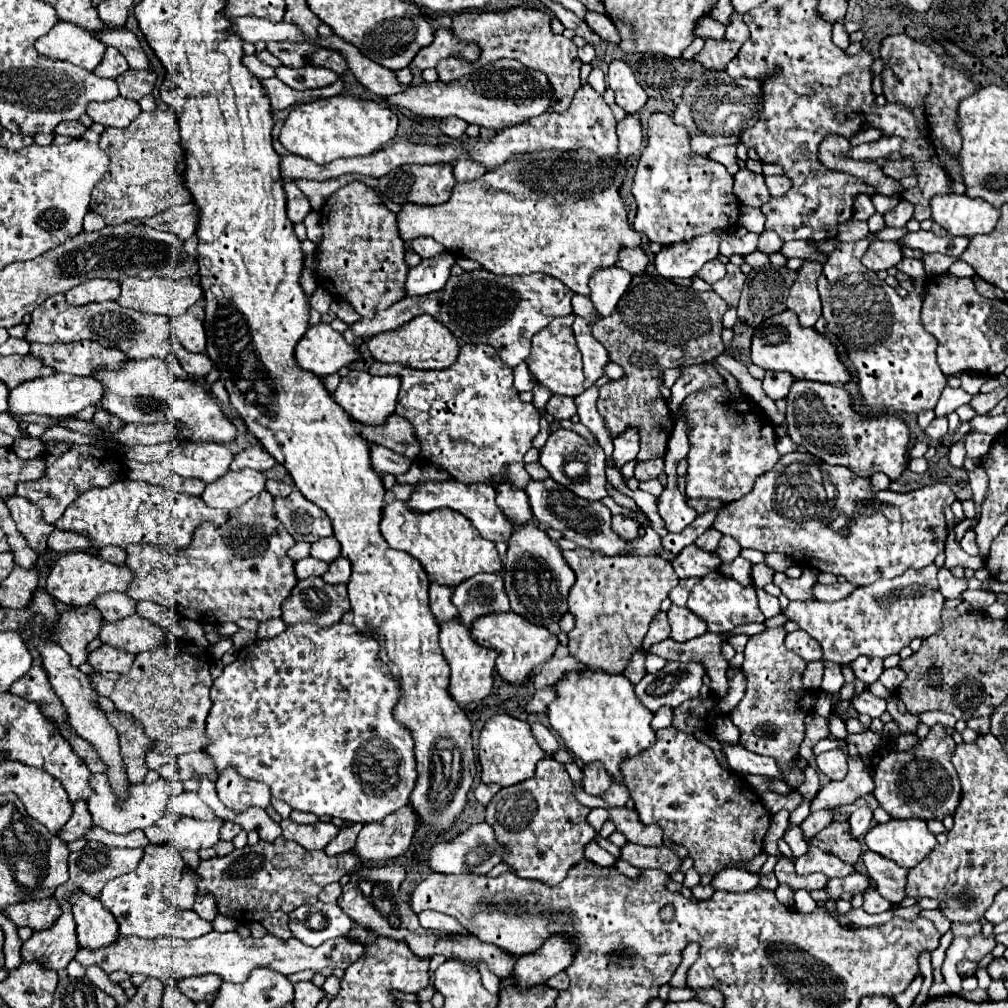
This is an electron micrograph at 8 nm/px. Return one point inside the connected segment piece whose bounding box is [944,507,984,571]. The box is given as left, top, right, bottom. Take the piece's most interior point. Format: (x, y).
(955, 556)

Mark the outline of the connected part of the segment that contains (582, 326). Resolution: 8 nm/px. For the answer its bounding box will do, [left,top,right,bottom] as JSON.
[573,318,611,388]

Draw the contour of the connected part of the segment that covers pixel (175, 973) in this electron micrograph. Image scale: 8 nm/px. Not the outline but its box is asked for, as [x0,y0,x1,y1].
[75,932,363,982]

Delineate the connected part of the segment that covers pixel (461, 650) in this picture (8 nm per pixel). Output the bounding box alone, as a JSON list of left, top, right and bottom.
[441,620,497,706]

